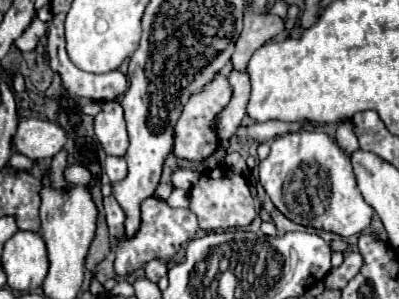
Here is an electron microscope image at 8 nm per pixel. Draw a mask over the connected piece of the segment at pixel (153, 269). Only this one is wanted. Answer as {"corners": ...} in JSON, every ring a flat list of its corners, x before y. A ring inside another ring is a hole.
{"corners":[[154,259,154,261,146,263,146,277,154,283,158,283,158,279,166,275,166,271,168,271,168,267,166,267,166,261,162,261,162,259]]}

